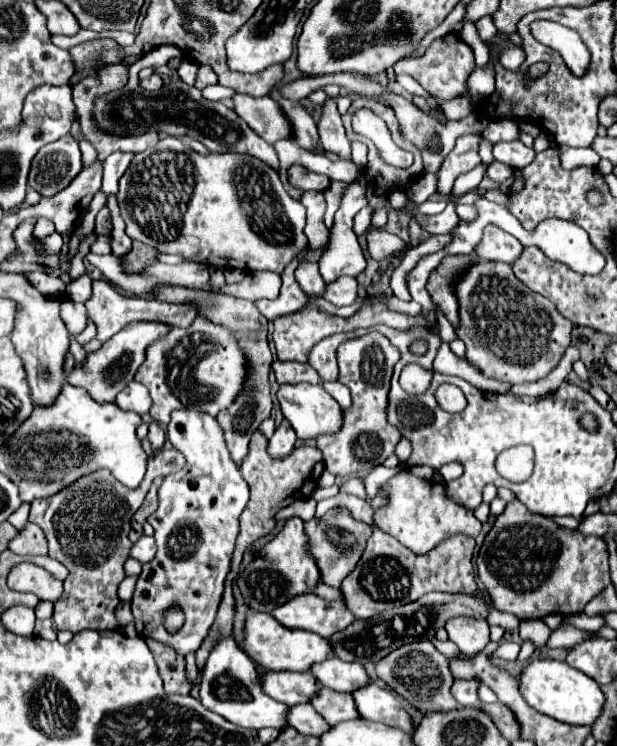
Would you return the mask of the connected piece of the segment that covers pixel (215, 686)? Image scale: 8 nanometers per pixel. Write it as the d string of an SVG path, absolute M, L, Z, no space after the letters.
M227 636L213 646L209 660L205 664L205 670L203 670L199 696L205 708L213 710L215 714L223 716L225 720L237 726L255 728L255 730L261 730L261 728L283 730L287 726L285 714L289 706L275 702L265 692L261 692L261 678L255 668L255 662L239 648L233 636Z

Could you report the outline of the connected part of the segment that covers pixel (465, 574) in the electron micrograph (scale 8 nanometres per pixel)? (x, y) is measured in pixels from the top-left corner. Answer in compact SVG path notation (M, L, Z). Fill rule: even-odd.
M337 494L329 500L317 502L317 516L323 516L327 510L333 506L345 506L351 510L351 515L358 521L364 521L372 525L373 532L371 538L367 540L367 548L357 562L355 570L343 580L341 590L345 596L345 602L349 610L357 618L373 618L375 614L381 614L389 606L403 606L409 604L423 594L433 591L448 593L462 592L473 594L479 590L475 584L473 564L471 560L474 556L475 539L467 536L453 536L445 542L441 542L437 548L433 548L429 554L415 554L409 548L401 546L393 536L381 532L379 528L373 526L373 512L369 502L351 496L351 494Z

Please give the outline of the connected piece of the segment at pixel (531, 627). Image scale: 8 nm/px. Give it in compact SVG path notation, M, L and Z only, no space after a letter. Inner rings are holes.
M541 619L523 620L519 625L520 637L532 641L536 648L545 645L553 631Z

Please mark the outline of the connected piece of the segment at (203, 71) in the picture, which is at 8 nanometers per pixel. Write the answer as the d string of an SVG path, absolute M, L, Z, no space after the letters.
M199 66L195 86L197 86L199 90L203 90L207 84L215 84L215 82L217 82L217 74L213 72L213 68L211 68L211 66Z

